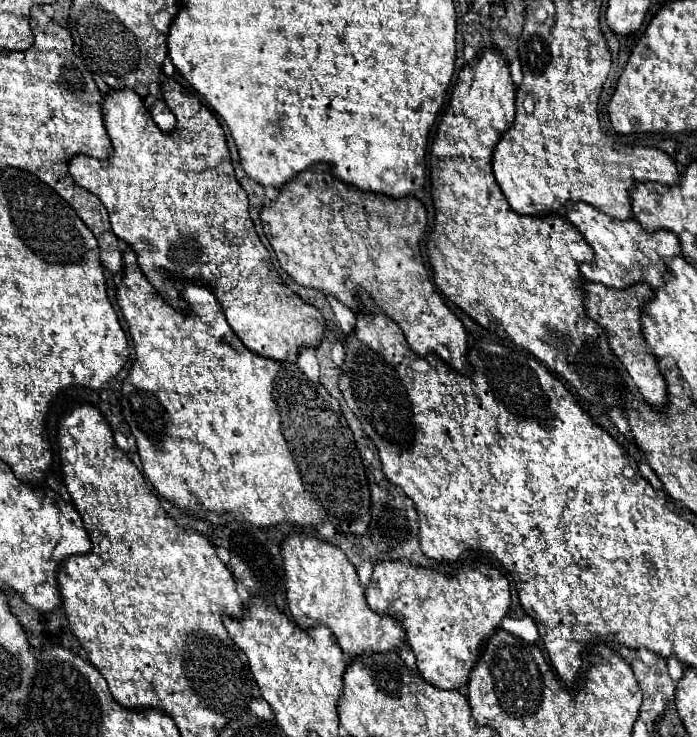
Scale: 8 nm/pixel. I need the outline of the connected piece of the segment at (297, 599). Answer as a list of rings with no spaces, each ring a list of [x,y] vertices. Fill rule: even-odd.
[[[289,533],[289,539],[283,541],[281,551],[289,611],[301,629],[313,629],[315,625],[329,627],[347,659],[399,651],[405,645],[403,629],[395,623],[395,619],[377,615],[367,607],[365,591],[359,585],[355,567],[339,547],[333,547],[307,533]]]

